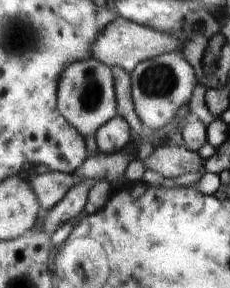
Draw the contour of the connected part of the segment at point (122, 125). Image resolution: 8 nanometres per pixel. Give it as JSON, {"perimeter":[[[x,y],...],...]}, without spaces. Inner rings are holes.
{"perimeter":[[[115,115],[111,121],[107,121],[103,127],[99,127],[93,137],[97,141],[97,151],[99,153],[103,153],[103,155],[119,153],[131,143],[129,123],[123,117]]]}

